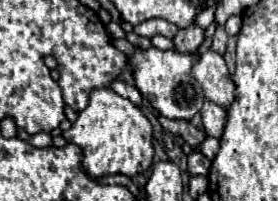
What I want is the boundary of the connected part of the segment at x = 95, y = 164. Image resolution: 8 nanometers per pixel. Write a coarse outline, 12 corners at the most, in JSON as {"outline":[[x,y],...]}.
{"outline":[[112,88],[62,134],[92,178],[152,164],[152,126]]}

